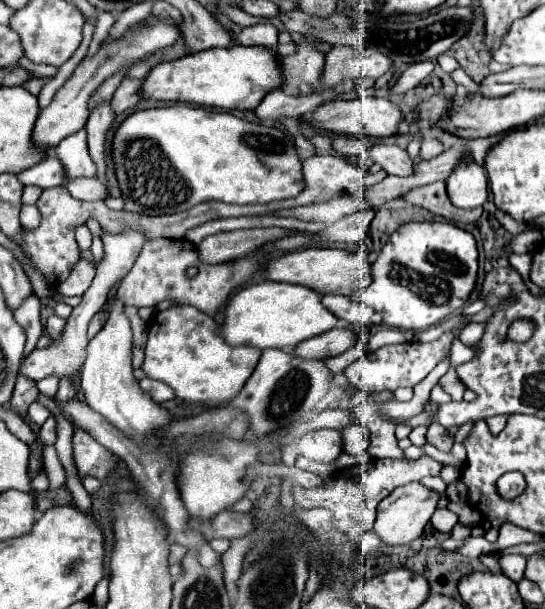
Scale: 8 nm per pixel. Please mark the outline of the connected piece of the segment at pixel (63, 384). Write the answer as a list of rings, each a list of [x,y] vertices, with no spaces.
[[[64,377],[60,379],[60,389],[56,393],[56,403],[68,403],[68,399],[76,397],[76,389],[72,387],[72,377]]]

